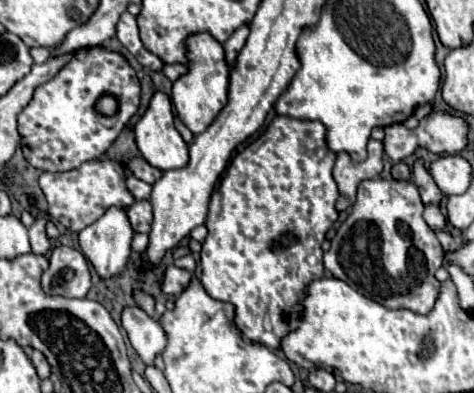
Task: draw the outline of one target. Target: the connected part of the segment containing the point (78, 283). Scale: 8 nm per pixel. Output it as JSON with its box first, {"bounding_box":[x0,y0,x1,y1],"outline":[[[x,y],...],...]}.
{"bounding_box":[42,247,90,299],"outline":[[[54,247],[50,267],[42,275],[44,293],[56,297],[84,299],[90,291],[90,271],[86,257],[72,247]]]}

